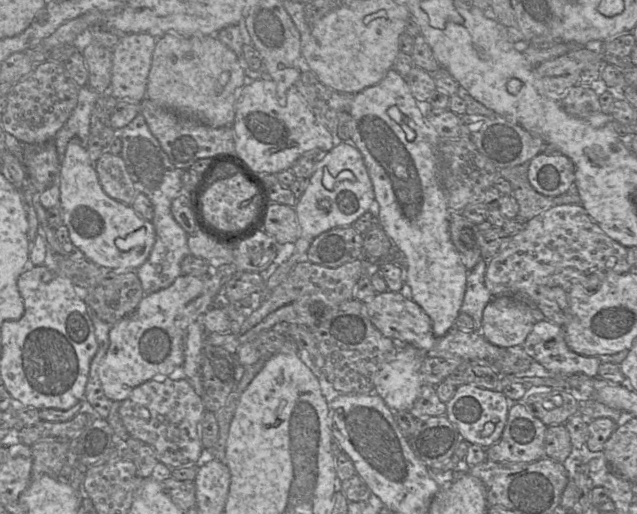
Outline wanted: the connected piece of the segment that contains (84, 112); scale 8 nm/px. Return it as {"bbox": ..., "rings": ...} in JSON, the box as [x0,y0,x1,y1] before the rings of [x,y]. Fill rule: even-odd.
{"bbox":[52,85,100,162],"rings":[[[88,85],[79,88],[77,106],[52,140],[60,162],[65,154],[67,144],[72,138],[78,138],[85,147],[87,146],[90,138],[91,114],[99,97],[100,95]]]}

